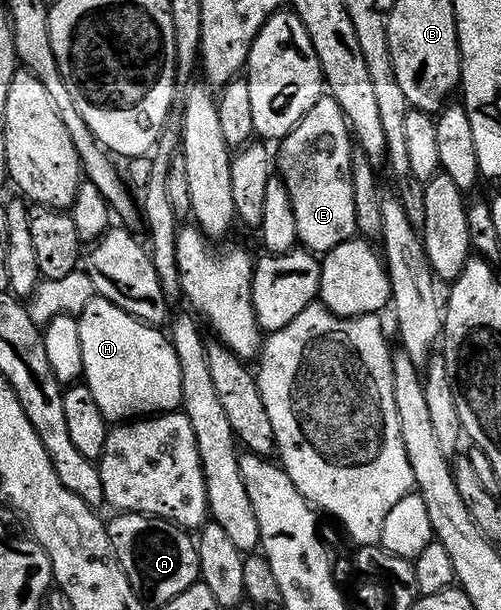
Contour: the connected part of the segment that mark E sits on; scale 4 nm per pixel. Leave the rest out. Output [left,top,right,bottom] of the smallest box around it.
[276,96,355,252]

